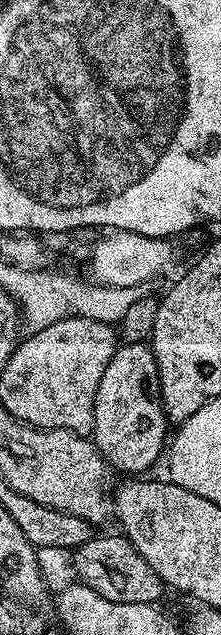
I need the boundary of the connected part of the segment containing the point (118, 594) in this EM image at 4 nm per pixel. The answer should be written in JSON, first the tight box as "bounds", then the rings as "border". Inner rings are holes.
{"bounds":[71,534,165,604],"border":[[[107,534],[104,538],[92,536],[85,544],[75,547],[71,554],[74,577],[82,585],[93,588],[97,596],[105,596],[105,600],[117,600],[121,604],[158,603],[158,598],[165,593],[161,576],[145,564],[145,556],[133,548],[128,538],[116,534]]]}

